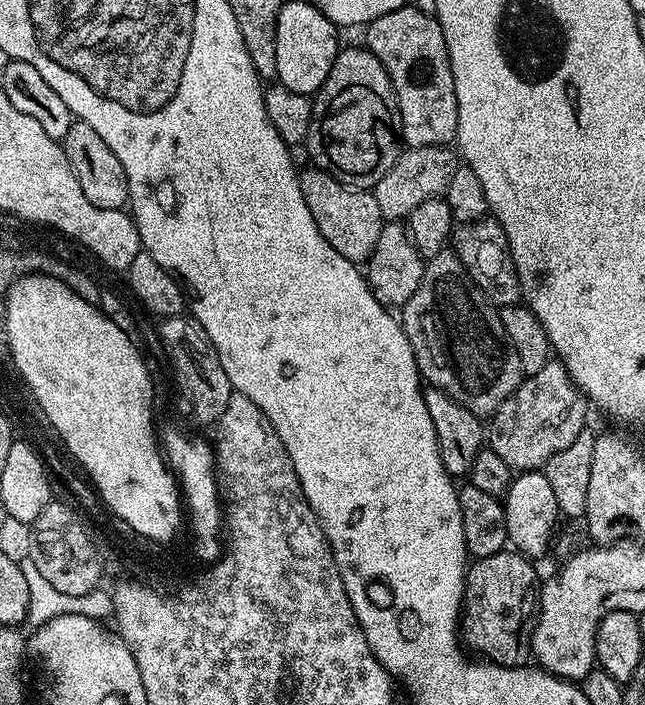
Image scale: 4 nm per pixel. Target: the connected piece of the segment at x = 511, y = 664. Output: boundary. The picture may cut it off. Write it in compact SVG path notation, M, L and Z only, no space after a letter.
M515 550L490 554L490 558L473 559L464 582L464 607L462 609L462 632L467 643L477 648L481 657L491 663L504 664L507 668L519 668L529 663L532 656L532 631L540 606L541 581L536 581L536 568L531 559Z

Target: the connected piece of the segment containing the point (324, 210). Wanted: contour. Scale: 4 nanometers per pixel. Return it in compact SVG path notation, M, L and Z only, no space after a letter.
M308 166L305 171L303 169L299 177L304 201L314 215L319 233L326 238L330 246L334 246L334 250L338 250L338 254L342 254L342 258L357 266L367 262L376 248L384 225L375 193L367 189L353 188L314 166Z

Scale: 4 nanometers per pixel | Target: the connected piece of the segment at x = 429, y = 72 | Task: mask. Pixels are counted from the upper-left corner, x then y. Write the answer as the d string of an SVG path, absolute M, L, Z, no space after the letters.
M415 6L390 10L382 18L374 18L366 26L366 47L388 72L394 86L394 94L400 111L400 135L408 148L422 146L448 146L455 141L458 130L458 98L454 94L454 74L450 66L450 54L446 50L446 38L435 15L424 13Z

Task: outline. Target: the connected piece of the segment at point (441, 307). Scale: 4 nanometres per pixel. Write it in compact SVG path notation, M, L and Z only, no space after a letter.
M443 250L432 257L425 267L421 284L403 306L402 313L404 333L414 350L416 365L421 377L431 387L454 398L466 410L481 418L491 417L498 406L502 406L502 402L514 394L522 379L518 354L506 334L506 326L502 326L499 311L472 283L455 252Z

